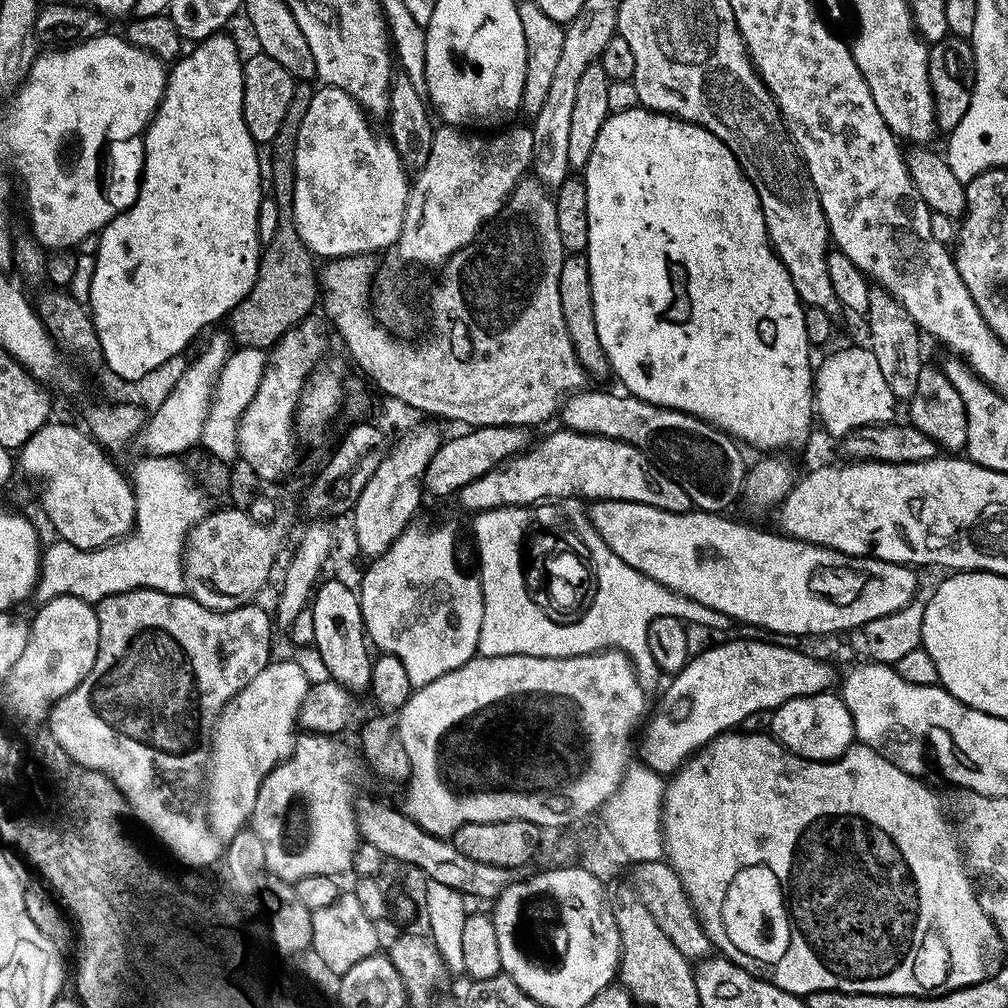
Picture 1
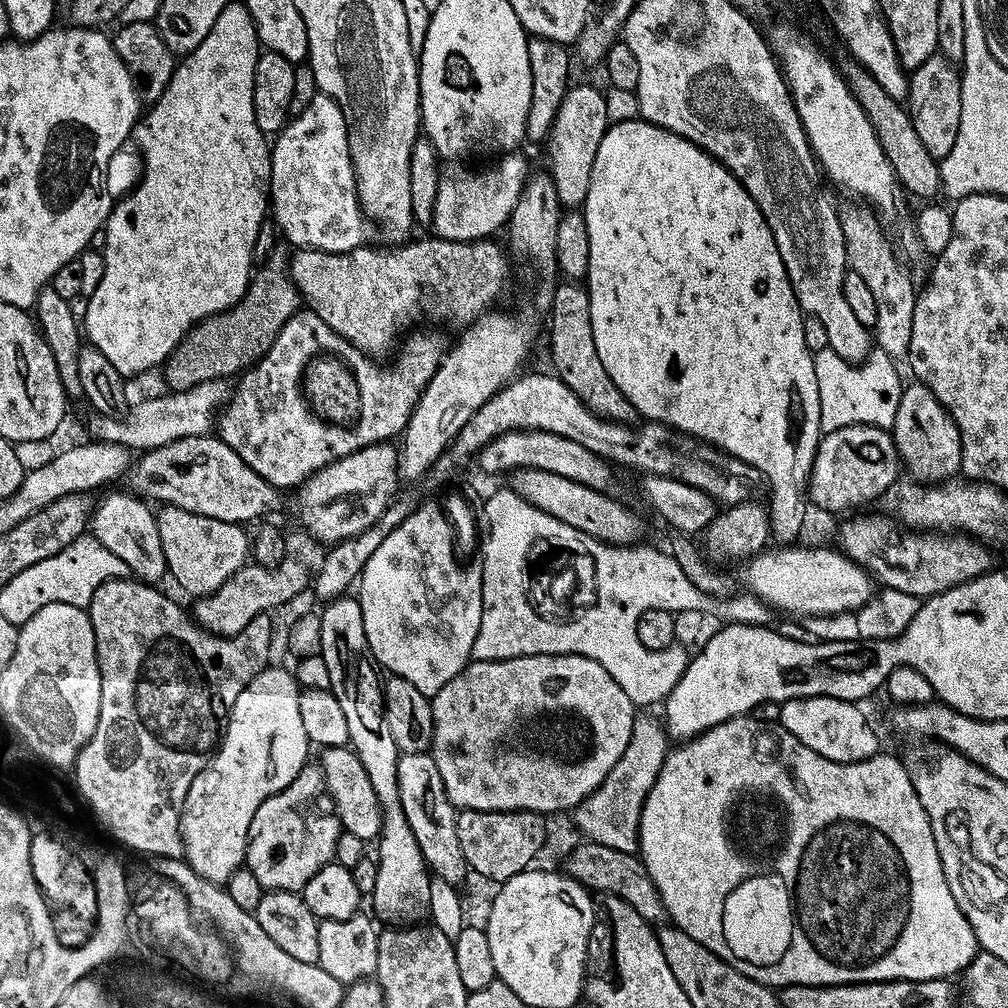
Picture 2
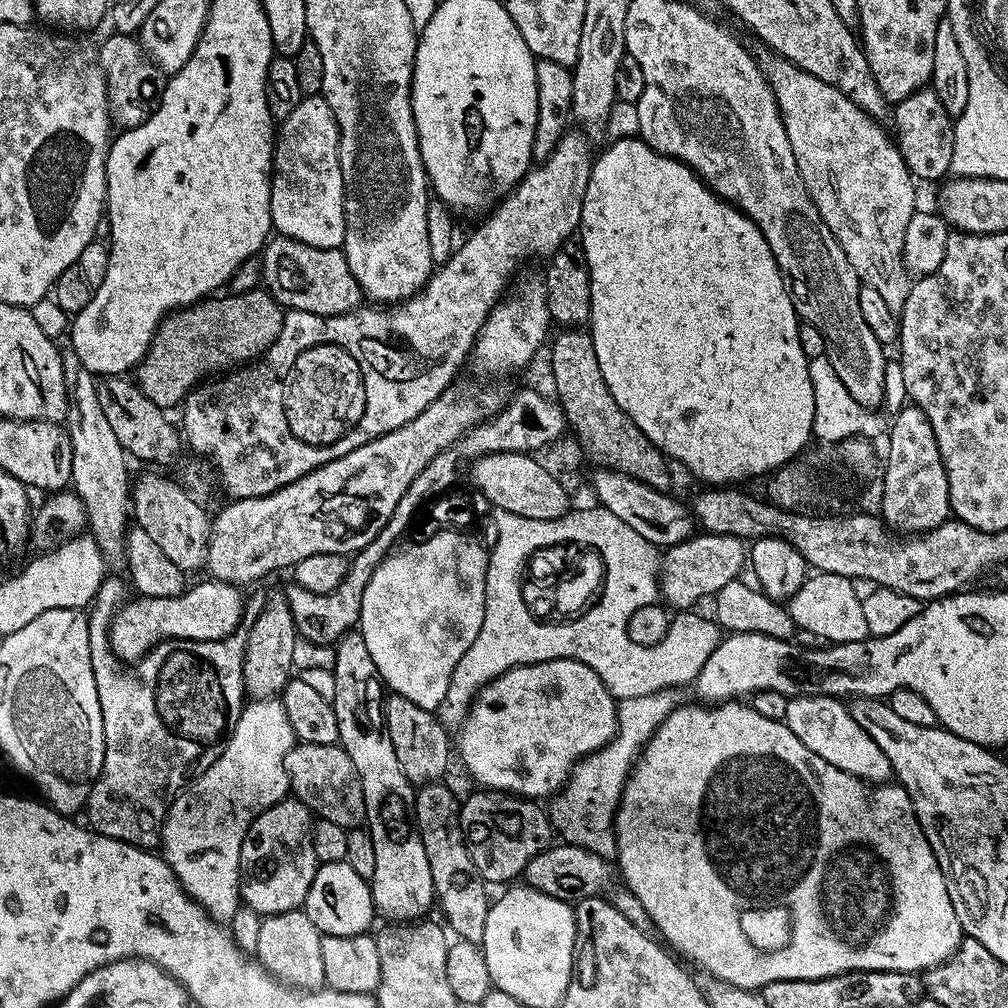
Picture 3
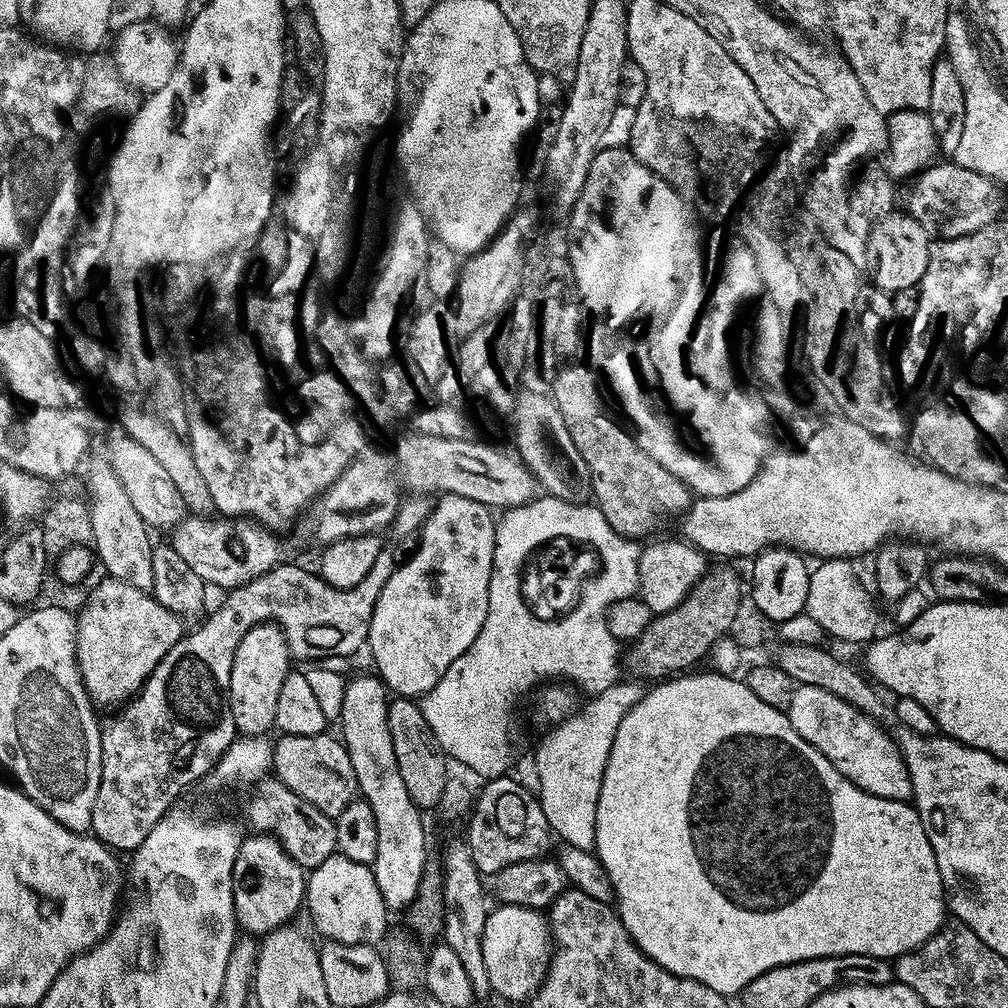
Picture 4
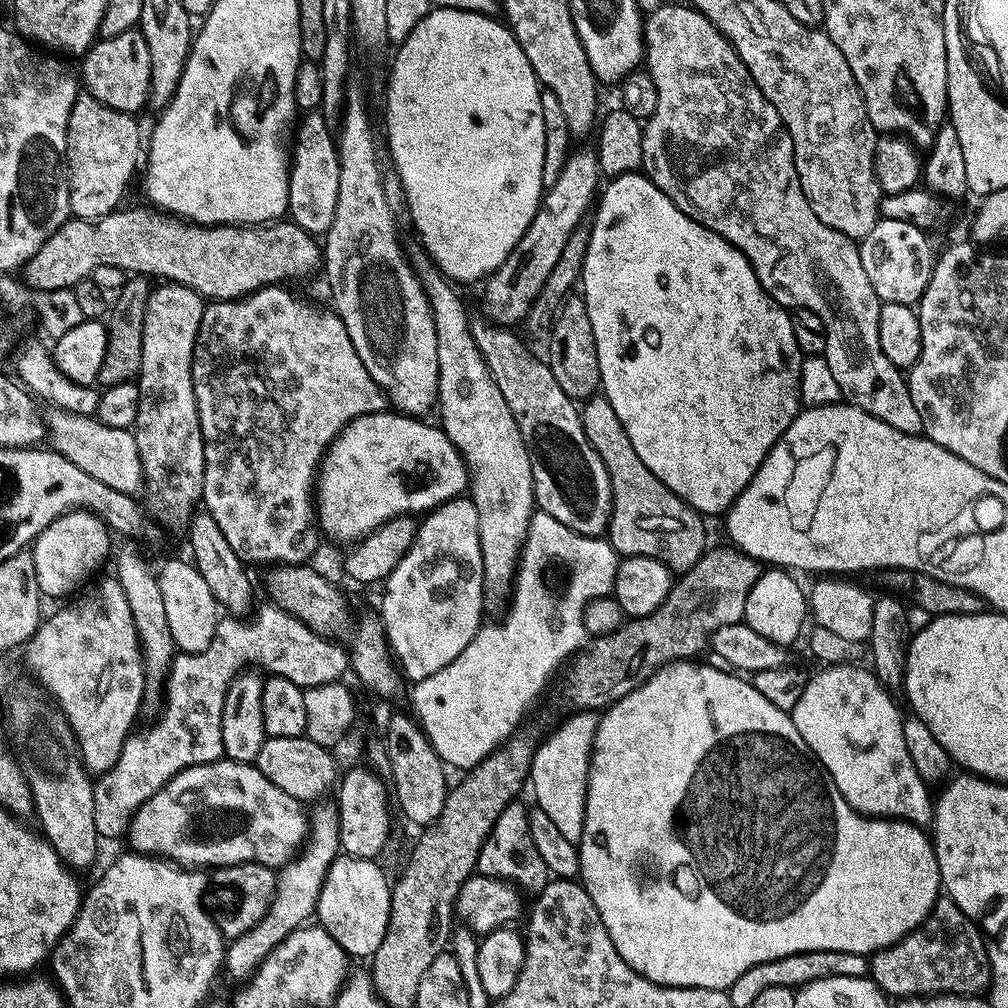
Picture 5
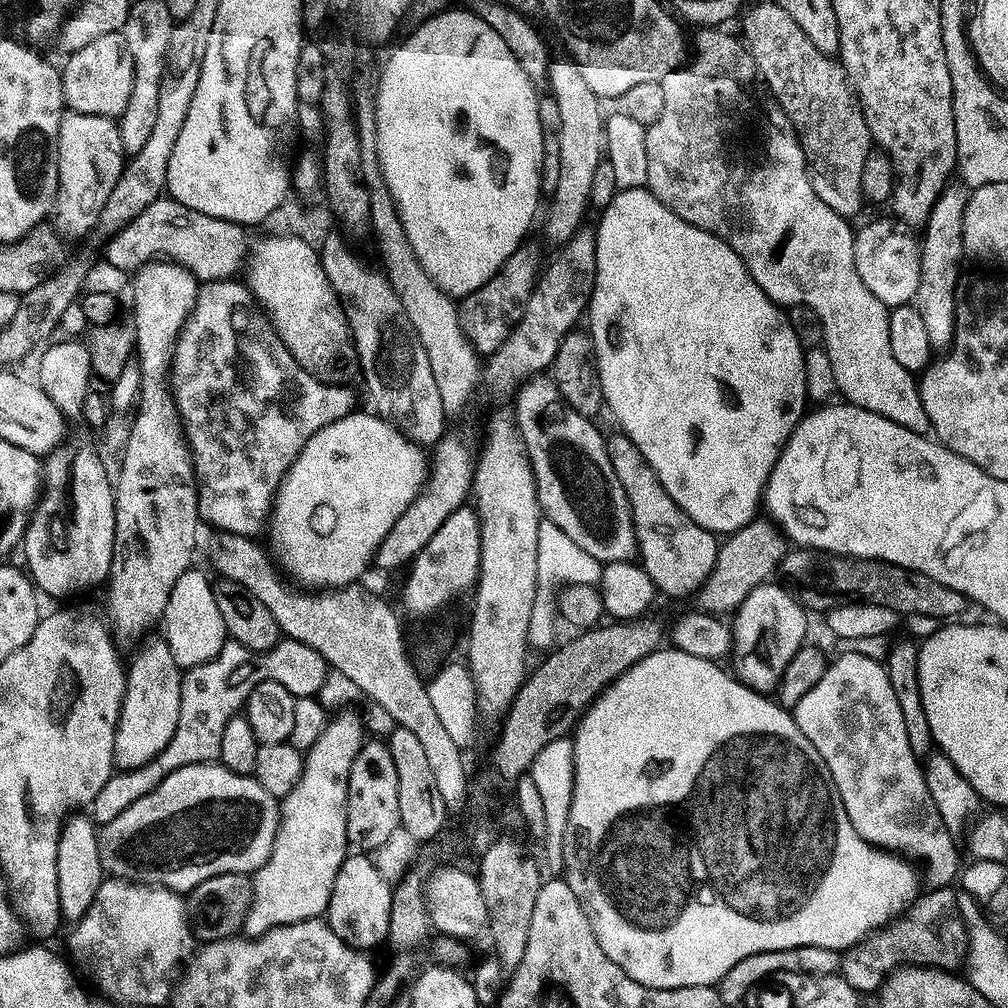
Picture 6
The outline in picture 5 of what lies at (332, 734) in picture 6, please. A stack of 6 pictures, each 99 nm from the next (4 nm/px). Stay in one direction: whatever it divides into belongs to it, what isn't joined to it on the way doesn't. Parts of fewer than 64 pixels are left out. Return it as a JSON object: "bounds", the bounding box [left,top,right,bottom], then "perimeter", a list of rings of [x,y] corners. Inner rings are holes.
{"bounds":[225,803,341,982],"perimeter":[[[319,803],[311,813],[309,821],[309,835],[299,855],[289,864],[285,864],[279,871],[276,881],[275,897],[272,899],[270,910],[246,934],[233,937],[225,949],[225,973],[243,982],[251,976],[257,965],[268,956],[274,946],[280,944],[293,932],[311,919],[315,913],[318,894],[324,885],[325,874],[329,866],[341,855],[340,835],[338,834],[338,810],[335,803]]]}

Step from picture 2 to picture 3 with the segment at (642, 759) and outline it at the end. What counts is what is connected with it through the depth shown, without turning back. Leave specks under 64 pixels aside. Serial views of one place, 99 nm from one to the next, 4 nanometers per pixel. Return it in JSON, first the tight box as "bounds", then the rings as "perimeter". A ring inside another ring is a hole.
{"bounds":[548,685,690,858],"perimeter":[[[687,685],[670,686],[652,693],[635,695],[634,698],[622,699],[617,703],[615,736],[606,746],[584,756],[572,768],[566,784],[549,803],[551,806],[548,806],[548,813],[552,827],[565,843],[578,845],[605,858],[615,855],[613,824],[632,765],[661,722],[673,710],[683,707],[689,698],[690,690]]]}

